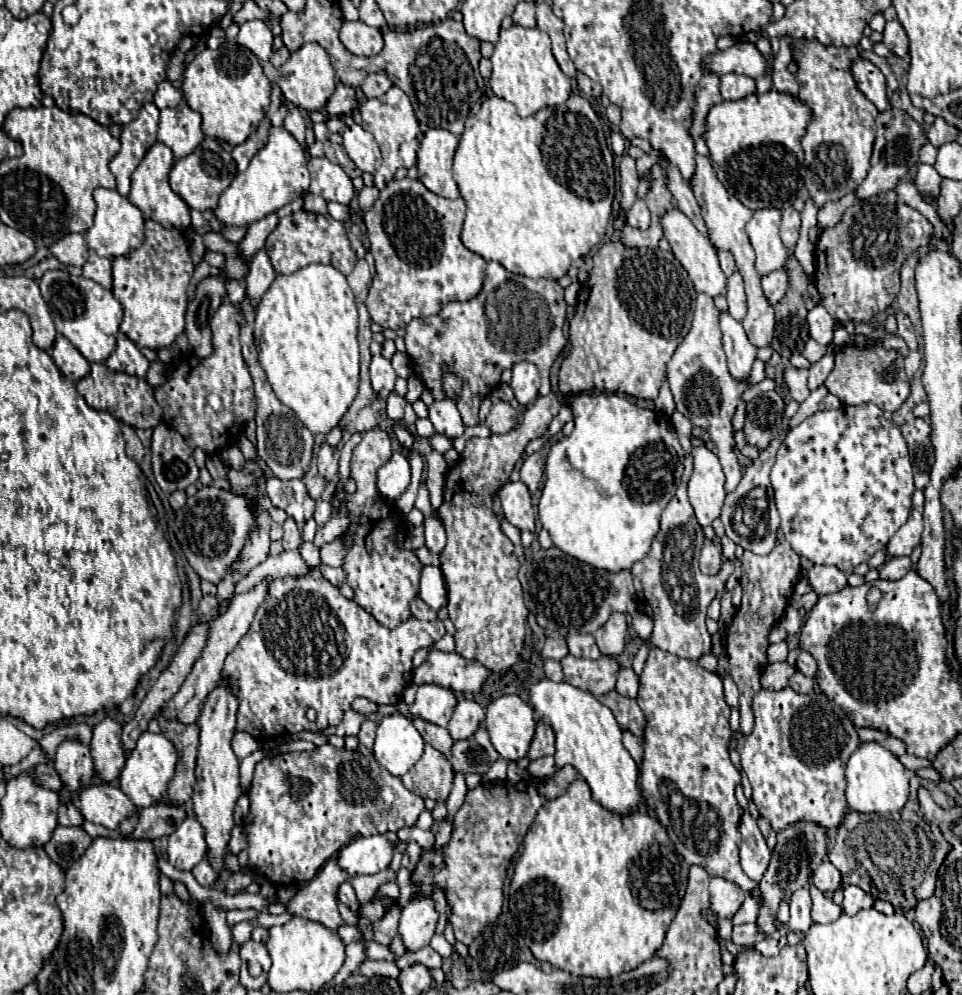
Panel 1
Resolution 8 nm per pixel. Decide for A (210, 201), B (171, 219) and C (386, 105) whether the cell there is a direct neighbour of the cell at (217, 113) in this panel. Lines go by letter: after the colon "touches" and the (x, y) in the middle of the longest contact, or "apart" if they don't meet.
A: touches (216, 138)
B: apart
C: apart

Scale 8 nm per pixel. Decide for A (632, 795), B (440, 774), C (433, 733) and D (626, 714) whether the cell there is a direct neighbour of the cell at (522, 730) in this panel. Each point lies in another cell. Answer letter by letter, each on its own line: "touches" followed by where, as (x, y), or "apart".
A: touches (532, 707)
B: apart
C: apart
D: apart

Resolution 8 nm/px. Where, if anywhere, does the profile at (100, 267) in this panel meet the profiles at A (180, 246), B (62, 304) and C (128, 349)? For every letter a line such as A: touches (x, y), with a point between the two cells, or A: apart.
A: touches (112, 274)
B: touches (96, 282)
C: apart

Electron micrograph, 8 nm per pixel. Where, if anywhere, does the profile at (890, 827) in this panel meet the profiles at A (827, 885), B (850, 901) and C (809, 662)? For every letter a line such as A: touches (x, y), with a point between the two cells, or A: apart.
A: touches (837, 870)
B: touches (862, 889)
C: apart

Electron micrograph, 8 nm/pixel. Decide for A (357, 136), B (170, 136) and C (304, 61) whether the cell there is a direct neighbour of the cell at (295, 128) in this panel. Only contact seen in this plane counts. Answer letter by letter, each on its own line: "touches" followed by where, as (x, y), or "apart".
A: apart
B: apart
C: touches (292, 102)

